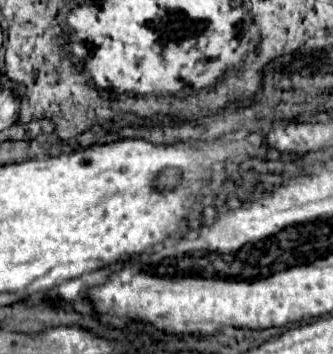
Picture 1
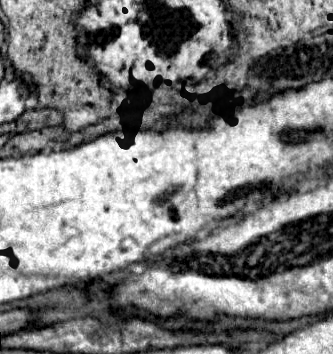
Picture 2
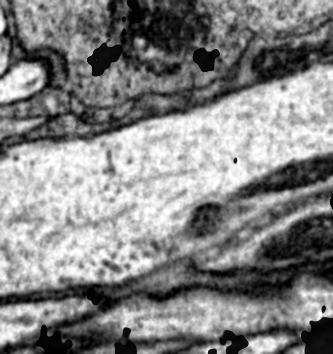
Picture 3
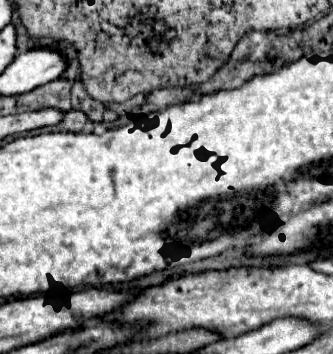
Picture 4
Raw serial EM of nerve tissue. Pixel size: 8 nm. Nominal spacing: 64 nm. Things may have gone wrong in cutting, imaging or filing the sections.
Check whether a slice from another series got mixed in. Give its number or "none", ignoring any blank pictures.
none

